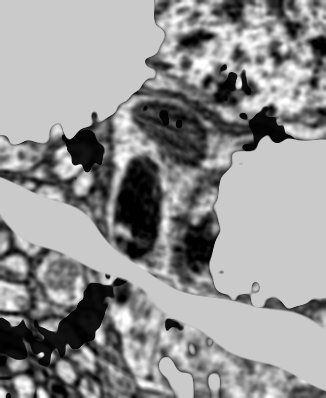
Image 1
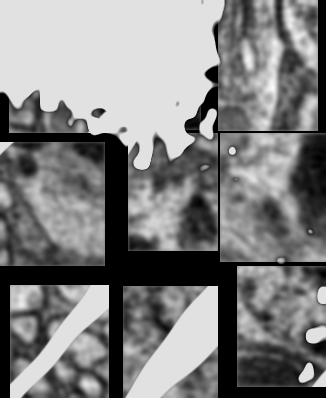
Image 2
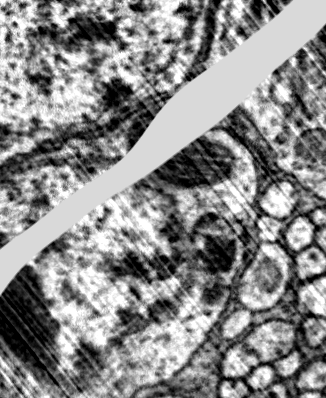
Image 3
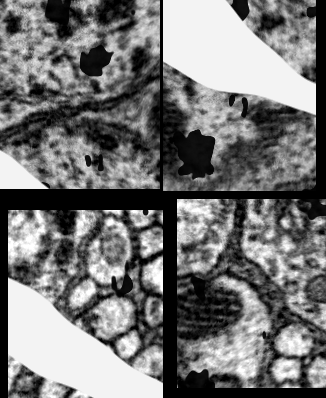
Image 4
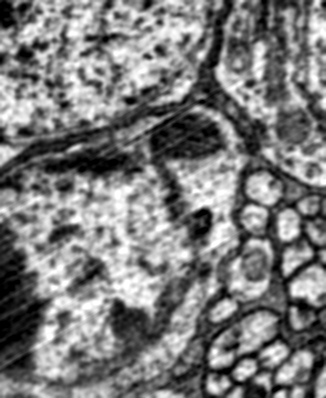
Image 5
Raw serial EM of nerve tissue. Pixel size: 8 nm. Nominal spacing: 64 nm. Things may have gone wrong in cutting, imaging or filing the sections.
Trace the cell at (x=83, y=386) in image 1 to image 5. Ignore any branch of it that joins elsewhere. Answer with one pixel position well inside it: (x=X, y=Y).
(x=216, y=383)

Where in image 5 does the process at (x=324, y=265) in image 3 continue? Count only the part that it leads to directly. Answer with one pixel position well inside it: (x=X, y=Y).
(x=292, y=258)

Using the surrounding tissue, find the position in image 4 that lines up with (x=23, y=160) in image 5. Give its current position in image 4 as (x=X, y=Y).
(x=38, y=116)

